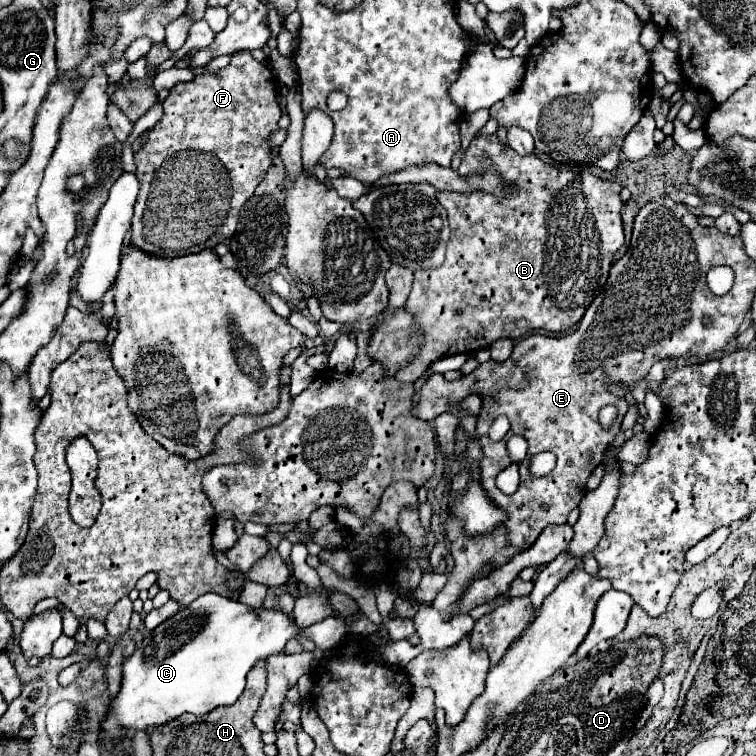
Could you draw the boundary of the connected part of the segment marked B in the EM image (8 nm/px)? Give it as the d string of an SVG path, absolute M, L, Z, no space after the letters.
M476 135L470 143L470 147L464 153L464 159L458 167L458 173L464 177L472 177L472 175L484 175L484 173L498 173L498 177L502 179L504 187L508 187L506 195L494 195L494 193L486 193L486 191L472 191L472 193L454 193L454 191L438 191L438 201L442 203L442 207L448 213L450 219L450 229L452 229L452 239L450 245L446 249L446 261L444 265L436 271L416 271L414 273L414 285L412 291L408 295L408 301L404 305L404 311L408 311L414 317L414 325L416 329L422 333L424 343L420 345L420 353L402 369L398 369L394 373L396 381L404 381L404 383L414 383L426 369L430 363L434 363L440 357L446 355L456 355L456 353L472 353L484 347L490 347L494 341L510 337L510 339L520 339L530 331L536 329L544 329L550 333L562 333L566 329L570 329L574 323L578 323L584 315L584 311L588 309L588 305L592 303L592 299L600 293L600 289L604 287L606 279L608 279L608 271L612 267L614 261L614 253L624 245L624 231L622 231L622 221L620 221L620 183L614 181L604 181L592 173L574 173L574 171L560 171L548 163L544 163L538 155L518 155L514 149L510 149L508 145L504 145L496 135Z

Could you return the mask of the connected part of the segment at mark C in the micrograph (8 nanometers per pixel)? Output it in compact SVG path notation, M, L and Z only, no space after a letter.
M206 593L200 595L196 601L192 601L188 607L182 607L176 615L160 623L148 637L142 641L142 647L138 647L124 663L124 677L122 677L122 689L112 699L110 711L106 719L102 721L102 731L106 741L120 739L126 731L138 731L138 729L152 729L154 725L164 725L182 713L194 713L204 715L220 705L232 705L244 691L246 675L248 671L258 663L268 659L270 655L276 655L284 649L284 645L290 639L306 637L314 641L320 649L332 651L336 649L344 637L346 637L346 623L342 619L326 617L310 627L298 627L298 623L288 617L278 607L258 611L240 603L238 599L228 599L218 593Z

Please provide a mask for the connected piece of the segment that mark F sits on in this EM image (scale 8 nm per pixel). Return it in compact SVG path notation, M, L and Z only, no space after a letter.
M246 49L232 53L228 67L218 73L198 75L194 81L178 83L170 89L162 119L148 131L146 145L134 153L136 175L142 187L134 205L130 245L154 255L176 257L214 249L234 235L242 203L252 197L270 167L266 137L278 129L282 115L276 93L278 87L272 71L264 63L254 61Z

